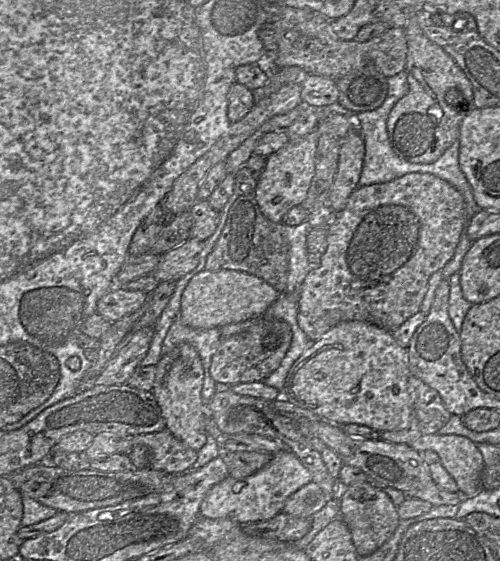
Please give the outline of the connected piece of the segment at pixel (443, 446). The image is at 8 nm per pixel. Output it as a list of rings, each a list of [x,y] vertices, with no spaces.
[[[421,435],[409,445],[423,453],[435,451],[442,465],[453,477],[462,497],[474,497],[481,490],[481,474],[484,461],[477,445],[470,439],[459,435]]]

